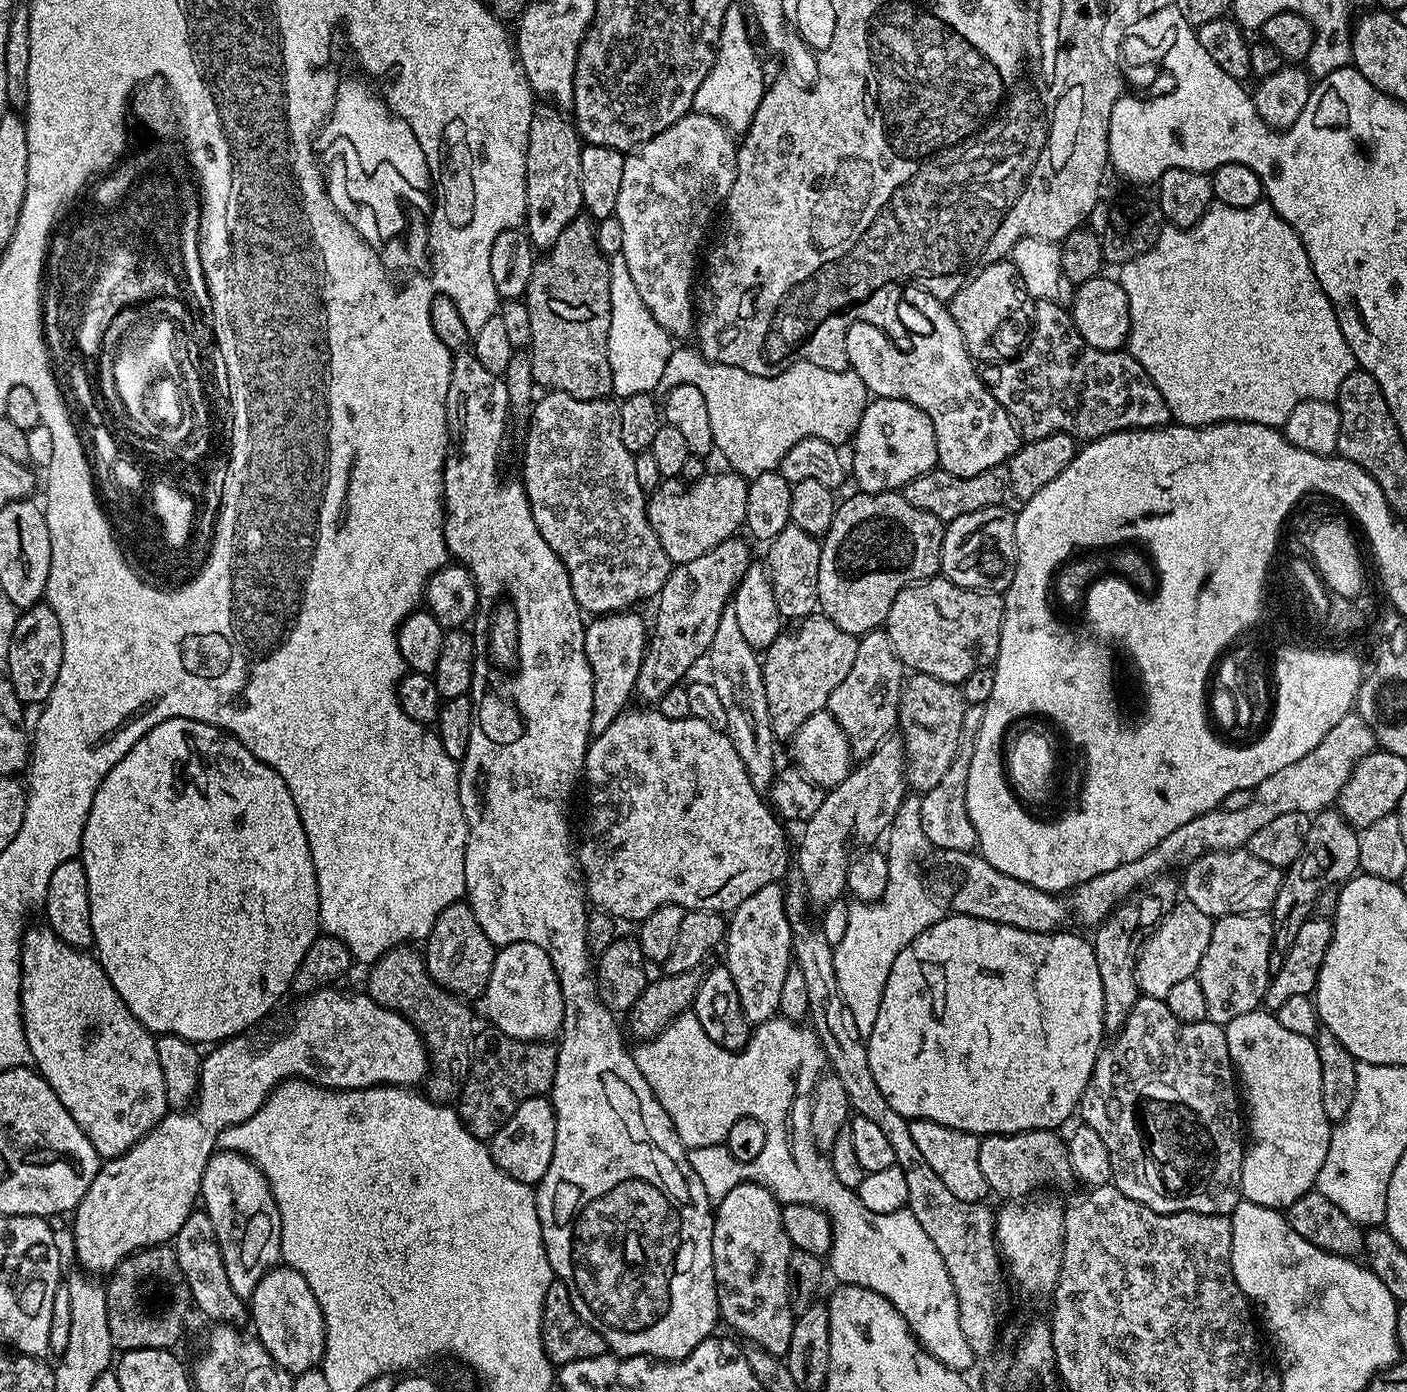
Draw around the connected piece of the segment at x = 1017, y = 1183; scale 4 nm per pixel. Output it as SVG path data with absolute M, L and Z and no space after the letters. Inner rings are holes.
M1043 1128L1037 1132L1016 1132L1013 1136L985 1136L978 1146L978 1166L988 1183L989 1193L1001 1196L1004 1202L1020 1202L1031 1197L1036 1187L1064 1188L1073 1183L1072 1167L1068 1157L1068 1146L1063 1139L1056 1137L1055 1131Z

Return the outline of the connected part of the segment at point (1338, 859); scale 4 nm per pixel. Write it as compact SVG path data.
M1325 810L1311 817L1312 825L1306 834L1306 842L1302 846L1302 854L1284 872L1282 890L1278 890L1276 907L1272 909L1272 953L1268 963L1269 973L1282 970L1284 952L1290 950L1294 943L1294 934L1313 915L1316 899L1322 890L1332 885L1343 885L1344 881L1357 875L1358 832L1336 810Z

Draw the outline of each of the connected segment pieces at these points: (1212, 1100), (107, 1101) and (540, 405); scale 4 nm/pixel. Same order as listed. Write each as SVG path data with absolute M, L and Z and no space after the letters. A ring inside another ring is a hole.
M1141 995L1140 999L1136 1001L1134 1010L1130 1010L1126 1022L1121 1026L1120 1031L1111 1037L1111 1040L1101 1047L1098 1058L1094 1062L1090 1082L1080 1099L1078 1116L1083 1123L1098 1130L1102 1142L1106 1142L1106 1150L1110 1150L1112 1183L1118 1190L1122 1190L1122 1194L1126 1194L1126 1198L1134 1198L1134 1202L1155 1212L1201 1212L1215 1216L1228 1216L1242 1199L1240 1179L1242 1178L1246 1136L1242 1131L1242 1104L1238 1099L1238 1080L1234 1075L1234 1065L1228 1053L1223 1027L1213 1024L1209 1019L1196 1023L1179 1020L1174 1018L1174 1014L1170 1014L1170 1010L1162 1000L1153 996Z
M47 926L29 927L24 933L20 949L20 1013L24 1016L24 1041L28 1044L32 1055L31 1063L34 1065L35 1071L43 1076L47 1084L54 1090L54 1094L58 1094L58 1098L62 1102L62 1106L66 1106L70 1118L74 1118L74 1122L78 1122L78 1126L86 1134L86 1138L90 1138L94 1150L101 1158L122 1155L130 1145L137 1144L159 1120L168 1115L170 1109L166 1098L166 1086L163 1085L162 1069L158 1064L158 1053L155 1049L157 1037L144 1028L142 1022L138 1022L138 1018L134 1018L134 1014L130 1014L126 1002L122 1002L118 990L114 990L99 959L87 951L72 948L66 942L62 942L62 938L54 935L52 929Z
M548 390L545 397L534 404L530 419L526 424L528 437L524 440L524 476L522 475L522 483L524 493L526 493L530 502L530 510L534 514L534 522L538 526L542 538L546 538L550 550L554 550L554 554L558 554L558 558L563 562L565 570L568 571L574 598L580 603L580 607L585 613L592 612L588 614L611 614L628 610L636 606L639 600L650 599L649 601L651 601L653 598L659 597L662 586L674 567L671 558L666 554L666 550L662 550L662 542L658 542L658 534L654 534L654 530L648 521L646 494L642 490L642 486L638 486L638 478L634 474L636 458L634 453L626 450L626 446L622 446L622 430L618 430L618 407L615 403L611 404L610 401L612 400L608 398L579 400L565 392Z

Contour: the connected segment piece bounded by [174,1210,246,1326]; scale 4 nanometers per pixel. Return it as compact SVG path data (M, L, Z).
M194 1210L186 1222L182 1222L182 1230L178 1230L174 1241L178 1266L188 1283L188 1289L192 1295L192 1304L204 1316L209 1316L210 1321L219 1322L221 1325L240 1326L246 1320L246 1300L245 1297L234 1294L234 1289L230 1286L230 1278L226 1278L226 1262L222 1262L222 1250L216 1241L214 1234L214 1222L210 1222L207 1212Z

